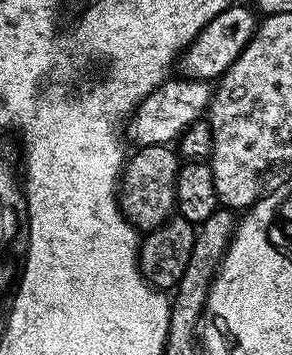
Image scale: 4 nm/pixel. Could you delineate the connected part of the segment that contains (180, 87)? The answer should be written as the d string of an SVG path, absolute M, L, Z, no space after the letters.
M173 77L141 100L136 113L126 123L126 138L133 147L167 146L205 117L211 103L213 87L199 78Z

